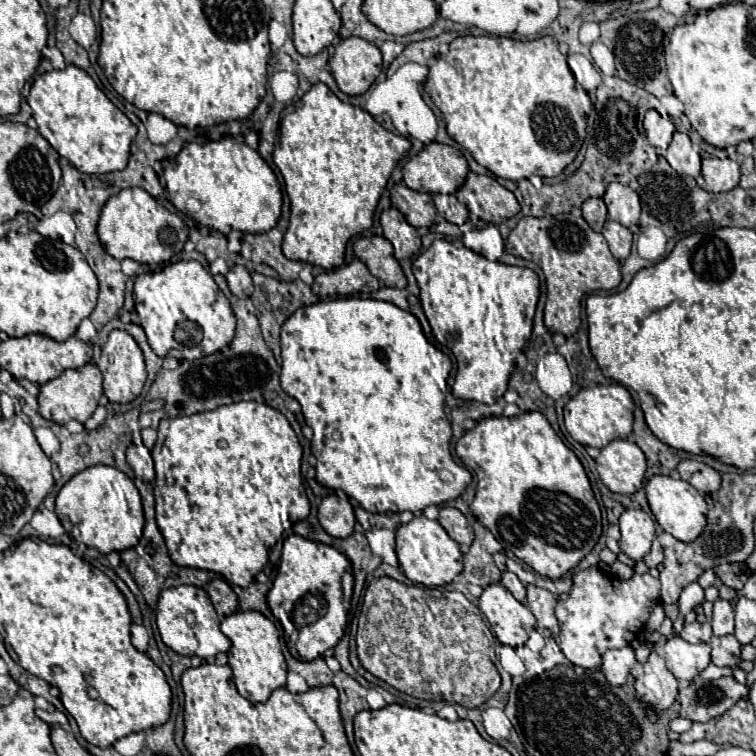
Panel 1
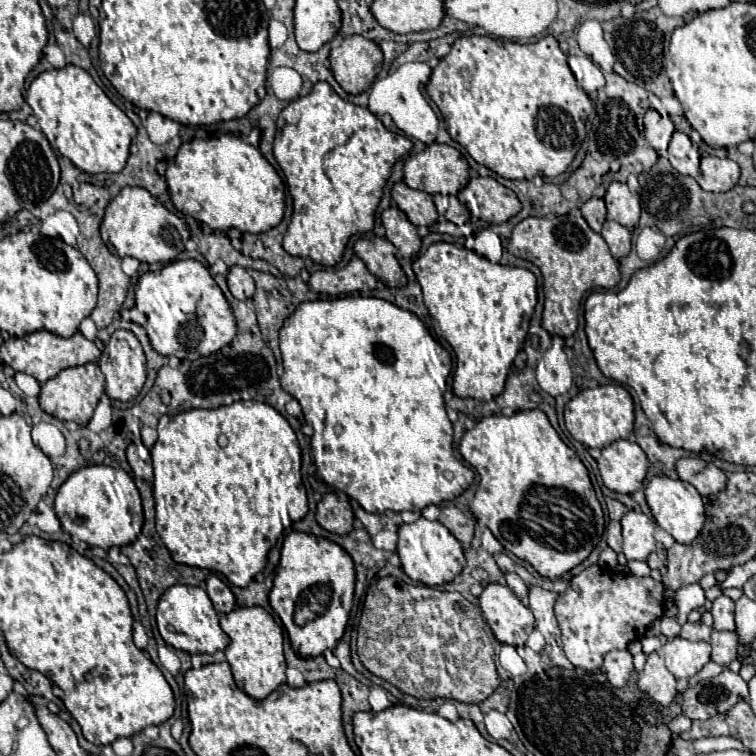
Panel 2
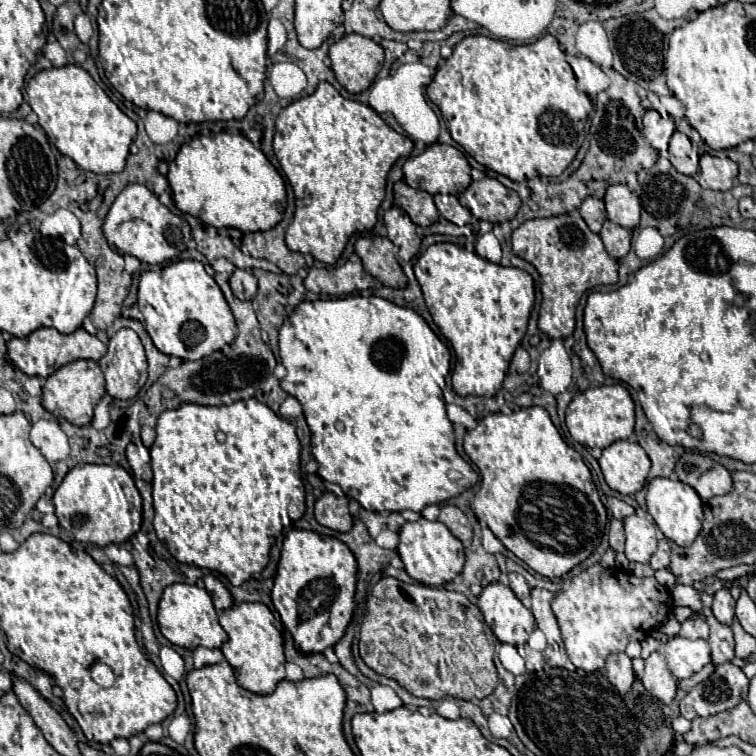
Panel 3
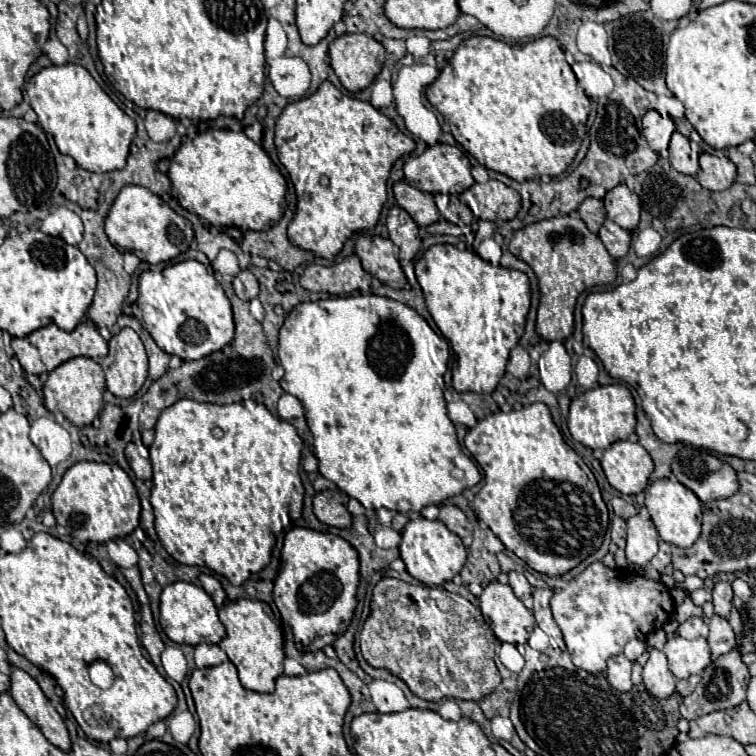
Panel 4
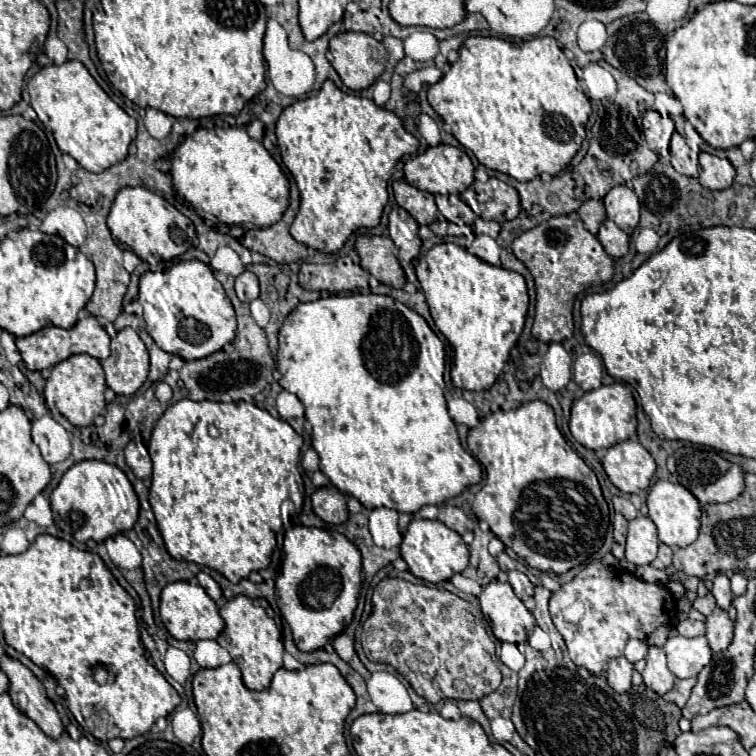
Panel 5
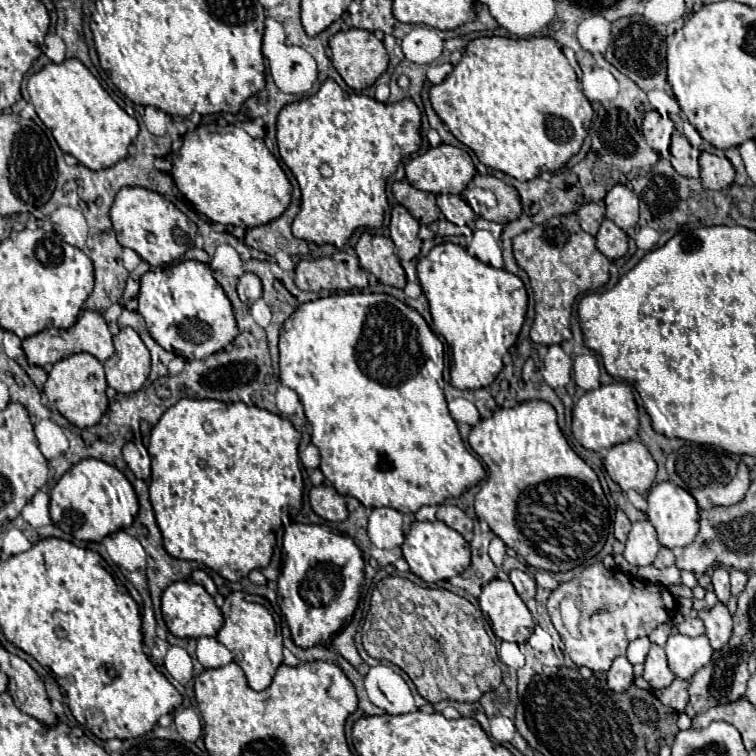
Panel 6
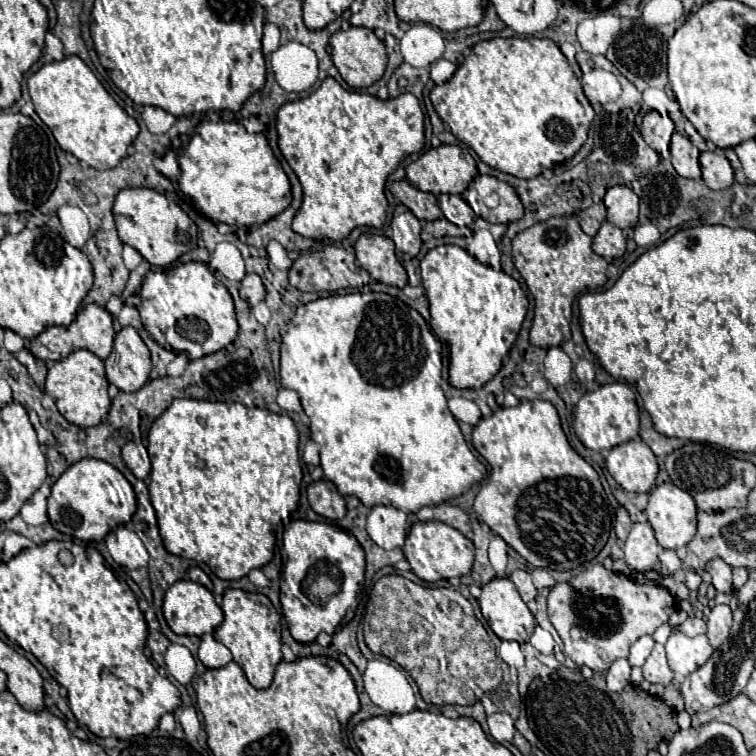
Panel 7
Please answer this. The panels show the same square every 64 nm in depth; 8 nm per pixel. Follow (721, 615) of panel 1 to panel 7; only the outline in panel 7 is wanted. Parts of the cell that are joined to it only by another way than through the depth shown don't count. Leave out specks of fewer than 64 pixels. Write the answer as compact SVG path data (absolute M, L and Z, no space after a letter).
M720 556L712 558L708 568L706 568L710 574L712 574L712 586L718 590L718 592L730 592L732 588L732 568L720 560Z

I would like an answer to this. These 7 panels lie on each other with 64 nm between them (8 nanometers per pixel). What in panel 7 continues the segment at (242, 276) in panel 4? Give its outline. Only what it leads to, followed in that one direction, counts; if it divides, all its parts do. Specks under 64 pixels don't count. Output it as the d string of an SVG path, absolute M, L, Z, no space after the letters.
M246 274L246 278L240 282L240 296L250 306L256 306L258 302L264 300L266 290L264 290L264 284L262 284L262 280L260 280L258 274Z

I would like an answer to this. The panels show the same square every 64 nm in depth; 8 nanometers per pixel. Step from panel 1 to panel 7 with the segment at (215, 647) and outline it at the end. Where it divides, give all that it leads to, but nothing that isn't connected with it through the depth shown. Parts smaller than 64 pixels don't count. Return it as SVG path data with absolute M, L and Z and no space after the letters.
M178 580L164 596L164 618L176 634L212 634L224 620L212 592L192 580Z

